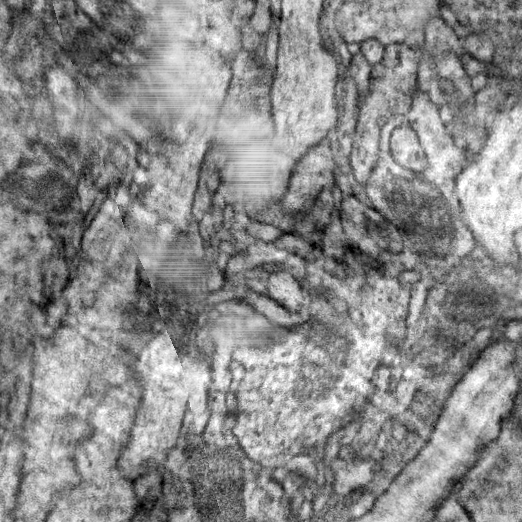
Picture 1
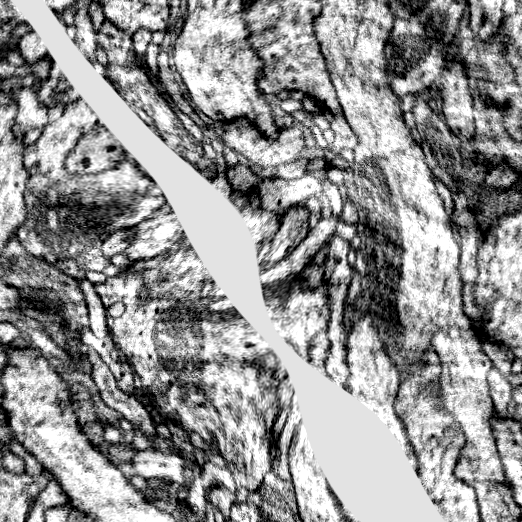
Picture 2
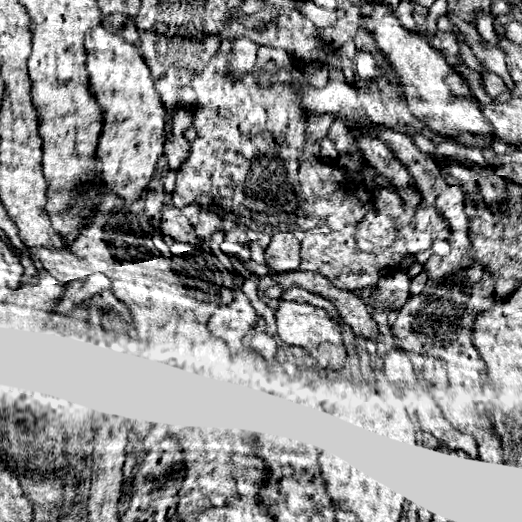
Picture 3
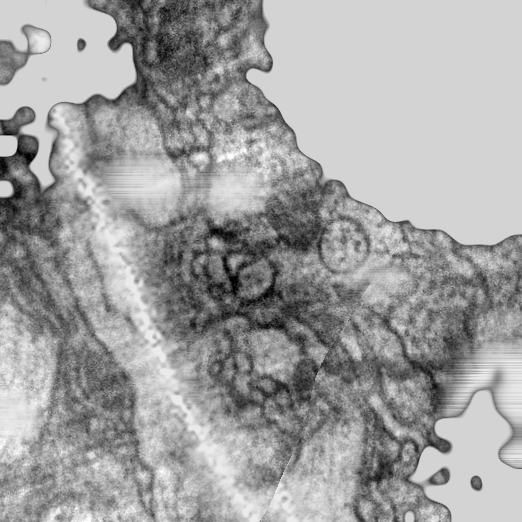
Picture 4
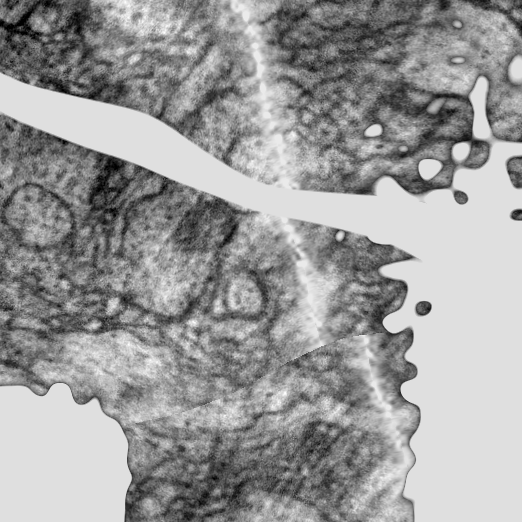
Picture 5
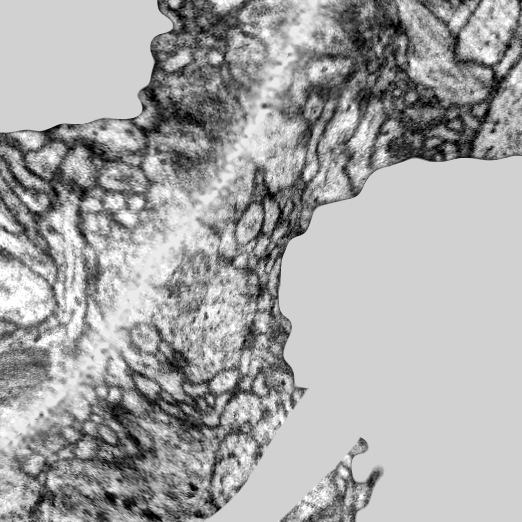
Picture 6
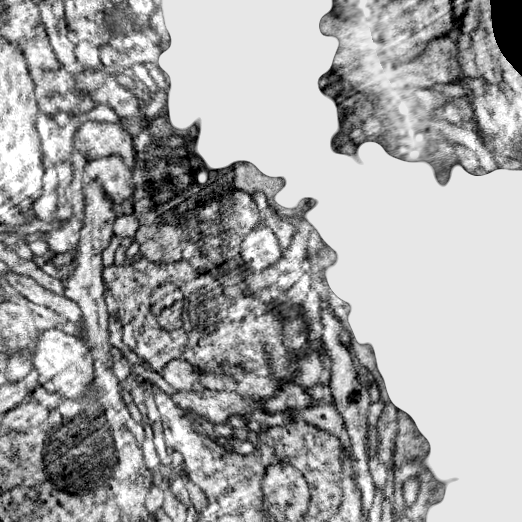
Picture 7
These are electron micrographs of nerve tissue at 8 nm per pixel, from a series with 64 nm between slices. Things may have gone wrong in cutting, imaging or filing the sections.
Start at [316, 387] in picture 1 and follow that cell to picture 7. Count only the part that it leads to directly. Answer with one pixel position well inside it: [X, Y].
[235, 336]

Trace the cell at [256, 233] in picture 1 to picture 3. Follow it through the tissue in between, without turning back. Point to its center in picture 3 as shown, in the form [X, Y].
[298, 293]

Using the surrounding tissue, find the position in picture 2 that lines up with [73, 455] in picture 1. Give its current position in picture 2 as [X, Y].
[454, 455]

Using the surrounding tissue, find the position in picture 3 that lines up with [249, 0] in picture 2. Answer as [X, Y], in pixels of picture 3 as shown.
[332, 521]

